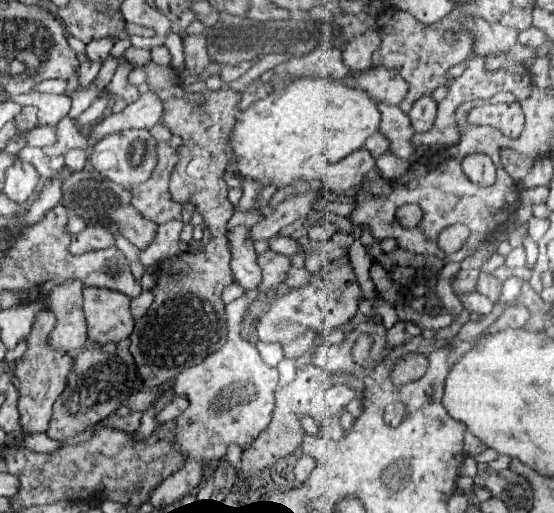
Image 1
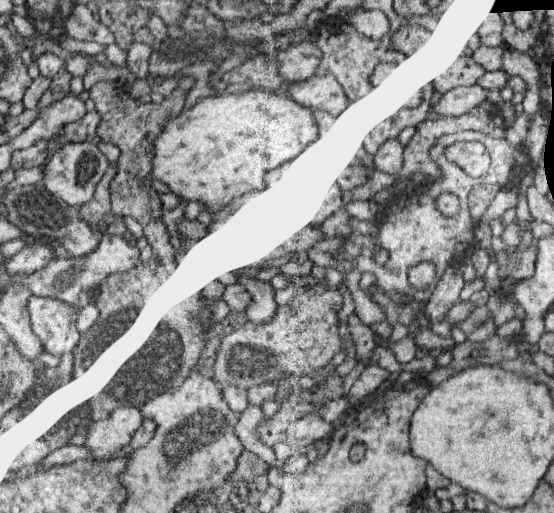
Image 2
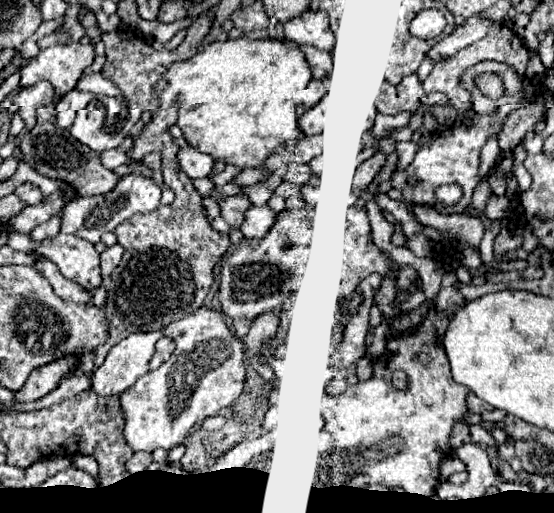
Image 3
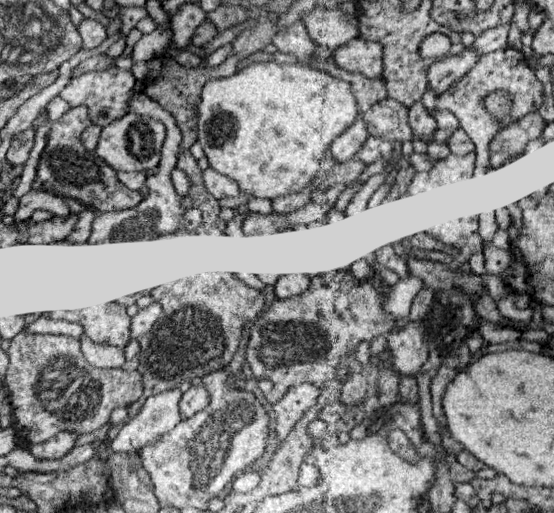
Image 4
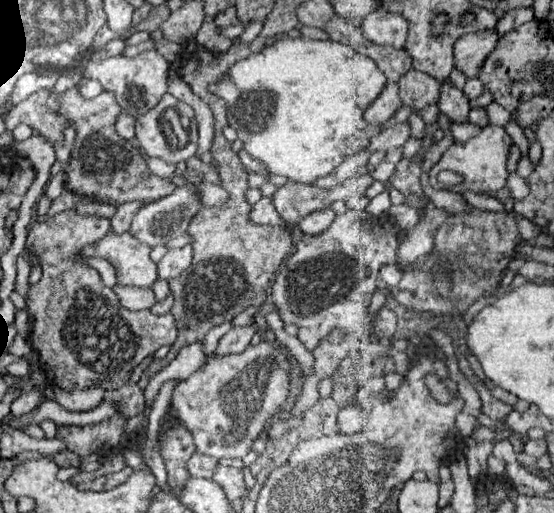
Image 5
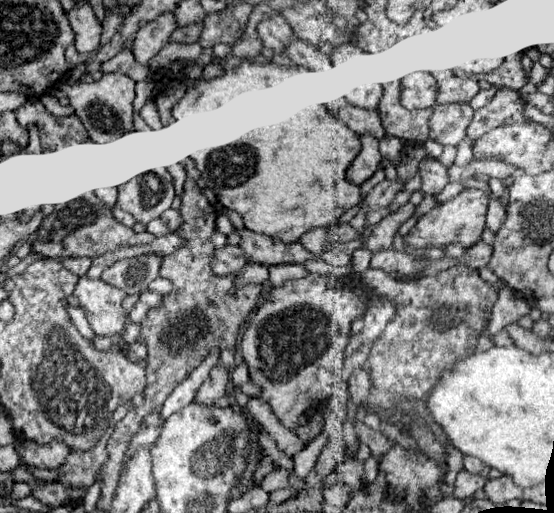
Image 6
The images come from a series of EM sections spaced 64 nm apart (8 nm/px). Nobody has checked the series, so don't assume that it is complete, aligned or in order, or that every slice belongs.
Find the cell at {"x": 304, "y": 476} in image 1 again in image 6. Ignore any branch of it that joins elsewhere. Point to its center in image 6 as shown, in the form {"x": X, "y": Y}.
{"x": 337, "y": 497}

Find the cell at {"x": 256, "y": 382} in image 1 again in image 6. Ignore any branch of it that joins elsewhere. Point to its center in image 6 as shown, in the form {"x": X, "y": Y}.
{"x": 194, "y": 465}

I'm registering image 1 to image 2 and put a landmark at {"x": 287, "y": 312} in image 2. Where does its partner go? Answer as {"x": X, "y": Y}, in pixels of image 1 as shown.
{"x": 316, "y": 273}

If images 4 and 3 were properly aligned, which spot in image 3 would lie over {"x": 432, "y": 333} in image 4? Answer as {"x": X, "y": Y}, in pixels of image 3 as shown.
{"x": 426, "y": 270}

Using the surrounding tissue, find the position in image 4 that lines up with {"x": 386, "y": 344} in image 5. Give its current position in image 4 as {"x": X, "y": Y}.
{"x": 354, "y": 406}

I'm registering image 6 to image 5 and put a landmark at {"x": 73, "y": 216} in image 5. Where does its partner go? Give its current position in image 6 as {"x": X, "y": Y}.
{"x": 47, "y": 269}

